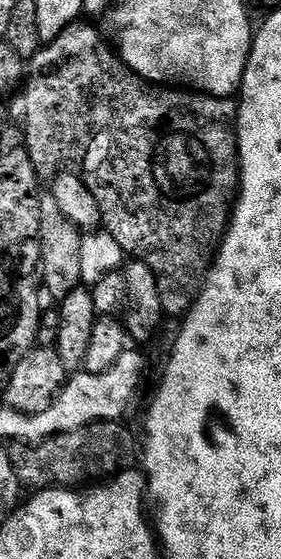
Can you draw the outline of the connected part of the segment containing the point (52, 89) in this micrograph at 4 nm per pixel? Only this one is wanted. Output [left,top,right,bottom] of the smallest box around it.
[21,25,237,316]

